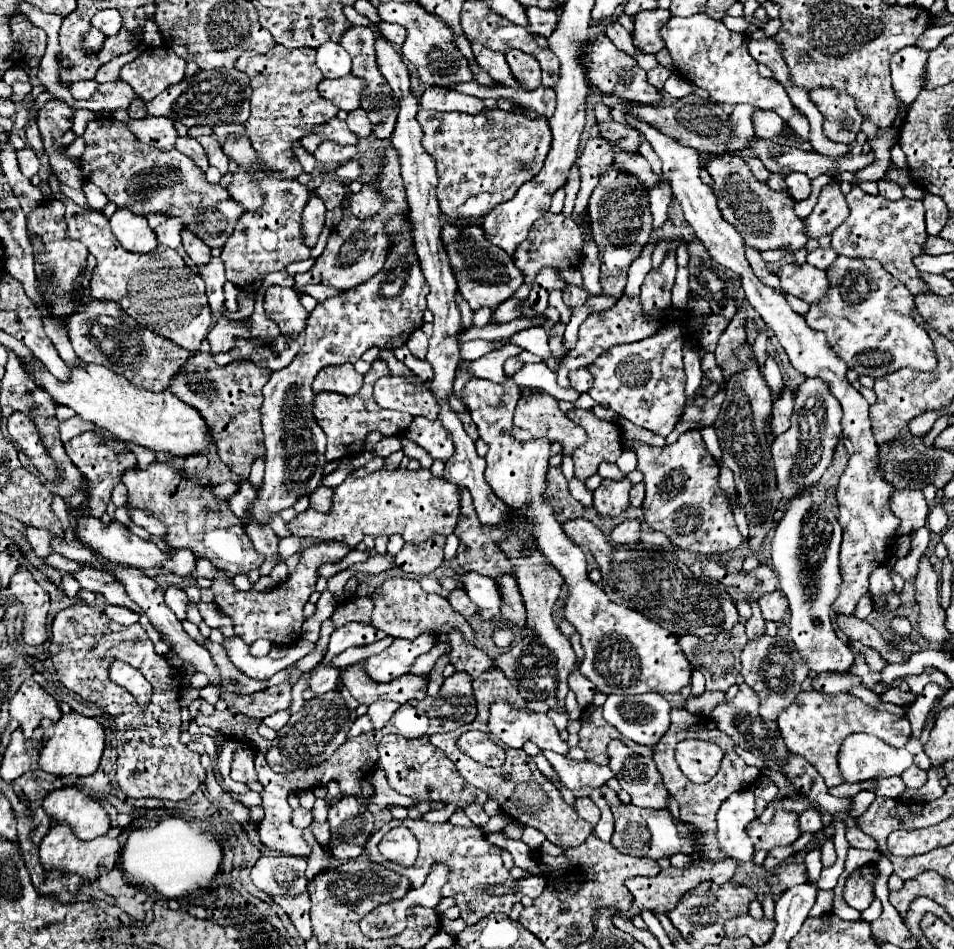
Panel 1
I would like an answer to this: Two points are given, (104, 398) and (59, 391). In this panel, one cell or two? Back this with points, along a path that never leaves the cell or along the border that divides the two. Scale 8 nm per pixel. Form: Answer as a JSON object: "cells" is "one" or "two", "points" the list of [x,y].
{"cells":"one","points":[[82,388]]}

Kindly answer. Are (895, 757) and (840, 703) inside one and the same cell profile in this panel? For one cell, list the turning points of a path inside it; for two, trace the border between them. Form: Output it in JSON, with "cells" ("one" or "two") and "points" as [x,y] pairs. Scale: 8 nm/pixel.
{"cells":"two","points":[[847,737],[854,733],[869,733],[874,735],[874,737],[880,738],[882,743],[887,743],[889,746],[894,746],[895,748],[905,747]]}

